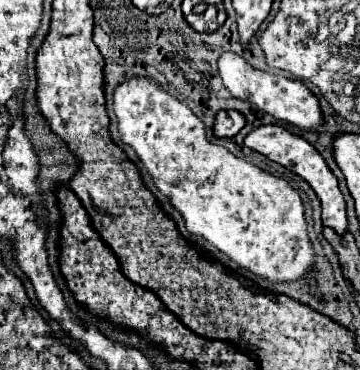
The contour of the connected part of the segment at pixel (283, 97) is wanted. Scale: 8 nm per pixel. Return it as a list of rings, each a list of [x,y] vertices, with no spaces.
[[[224,52],[220,56],[218,70],[220,70],[224,86],[230,90],[230,94],[234,98],[250,102],[258,110],[274,116],[276,120],[288,122],[288,124],[292,124],[292,126],[296,126],[300,130],[314,132],[320,126],[324,126],[324,114],[320,110],[320,102],[318,102],[318,98],[302,82],[288,80],[284,76],[276,76],[276,74],[268,74],[268,72],[256,70],[242,56],[238,56],[234,52]]]

